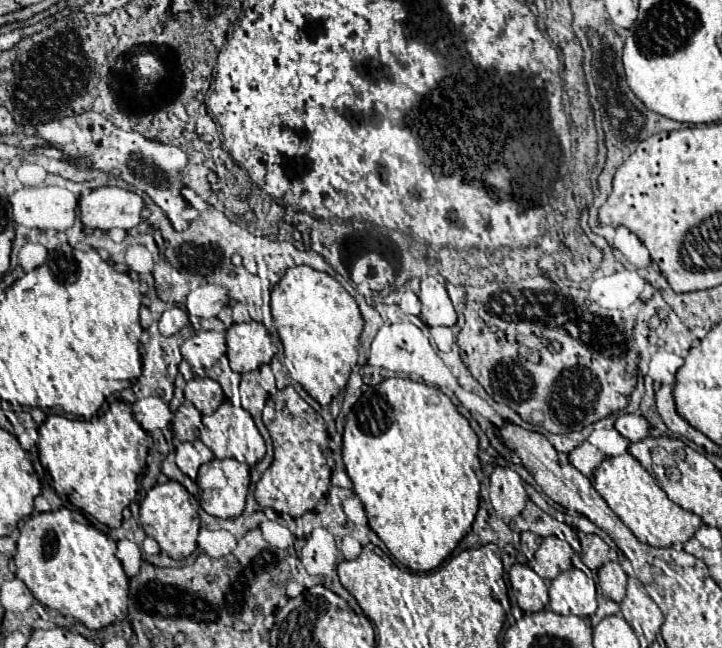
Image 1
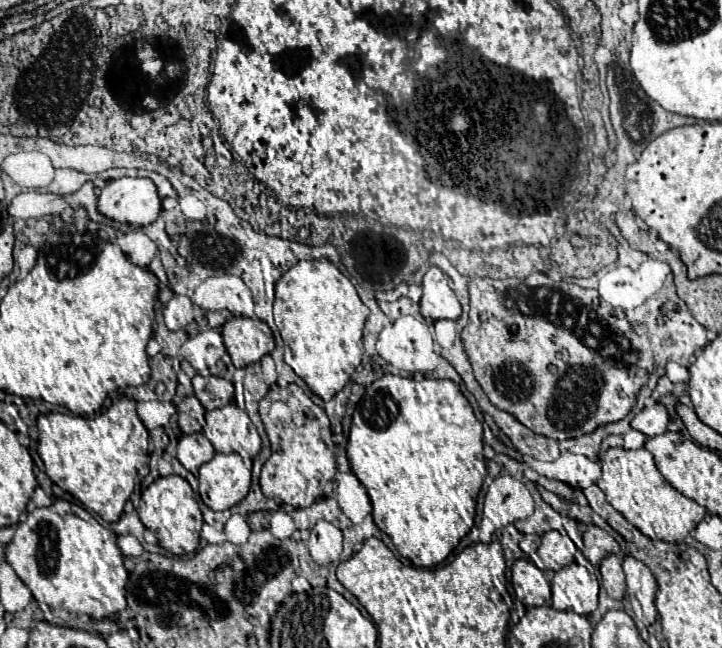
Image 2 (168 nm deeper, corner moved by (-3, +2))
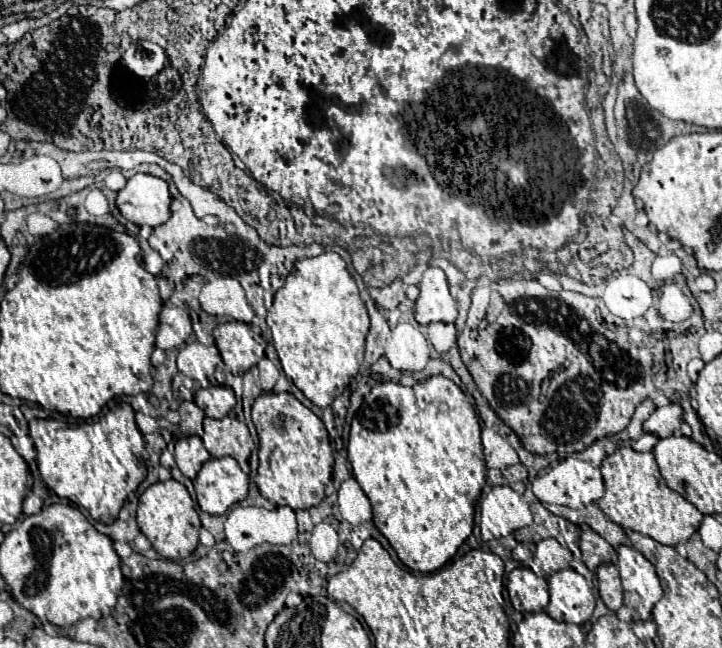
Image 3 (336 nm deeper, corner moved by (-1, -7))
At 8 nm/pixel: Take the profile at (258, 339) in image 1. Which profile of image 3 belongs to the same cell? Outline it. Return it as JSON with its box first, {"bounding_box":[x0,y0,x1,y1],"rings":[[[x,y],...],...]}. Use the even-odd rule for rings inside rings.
{"bounding_box":[213,322,267,374],"rings":[[[225,322],[213,332],[221,358],[233,374],[243,374],[265,356],[267,342],[245,322]]]}

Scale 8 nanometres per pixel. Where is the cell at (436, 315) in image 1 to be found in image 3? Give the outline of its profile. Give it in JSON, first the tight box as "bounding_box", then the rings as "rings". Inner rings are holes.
{"bounding_box":[415,266,457,324],"rings":[[[429,266],[419,282],[419,298],[415,302],[415,320],[419,324],[455,322],[457,304],[447,288],[447,278],[441,268]]]}

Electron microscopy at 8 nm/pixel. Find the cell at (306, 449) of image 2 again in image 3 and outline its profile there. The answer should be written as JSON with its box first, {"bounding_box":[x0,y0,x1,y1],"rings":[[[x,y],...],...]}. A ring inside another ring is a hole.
{"bounding_box":[253,392,333,510],"rings":[[[283,392],[283,394],[261,394],[255,404],[253,404],[253,424],[259,434],[259,474],[255,478],[259,492],[263,498],[271,500],[277,506],[289,506],[293,510],[307,510],[313,506],[319,506],[325,498],[325,486],[331,480],[333,474],[333,452],[331,452],[331,442],[329,434],[323,426],[323,422],[309,410],[305,408],[293,394]],[[273,416],[279,416],[285,424],[285,432],[279,434],[271,422]]]}

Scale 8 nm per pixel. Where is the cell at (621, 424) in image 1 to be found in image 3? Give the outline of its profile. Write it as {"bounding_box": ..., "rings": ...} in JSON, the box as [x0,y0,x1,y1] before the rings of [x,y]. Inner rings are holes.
{"bounding_box":[645,404,681,438],"rings":[[[667,404],[663,408],[655,408],[655,412],[645,420],[645,432],[655,434],[657,438],[669,438],[681,424],[681,406]]]}

